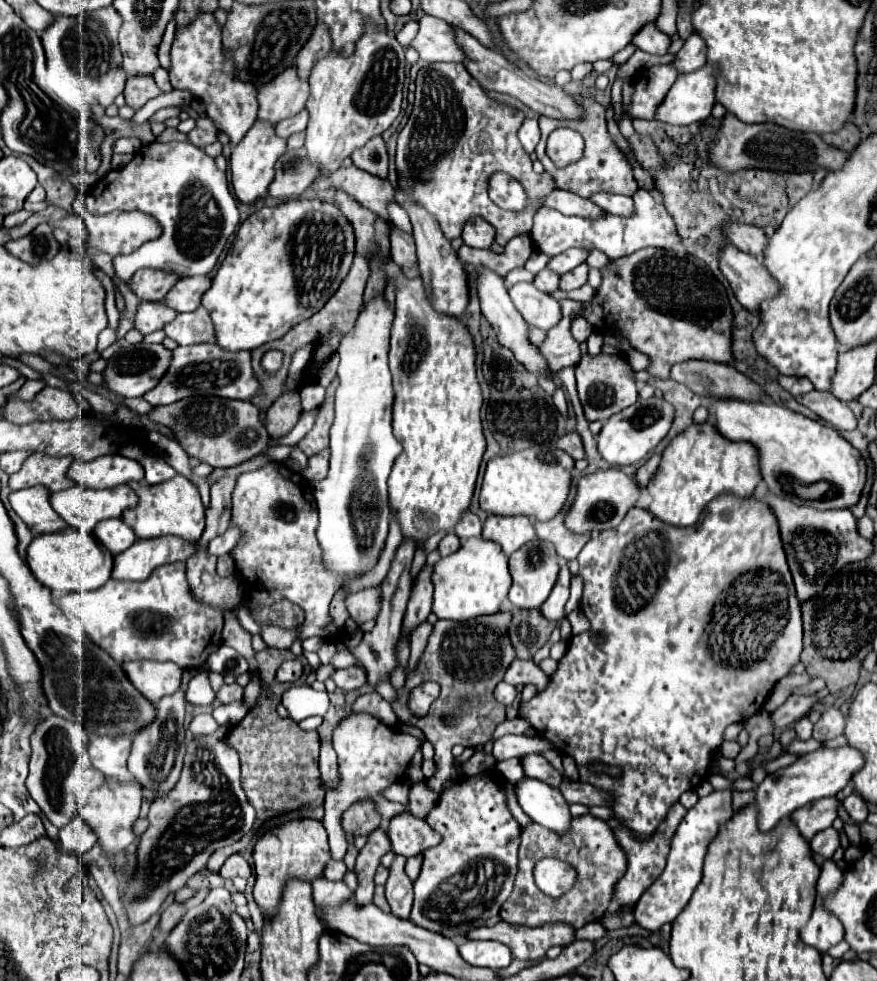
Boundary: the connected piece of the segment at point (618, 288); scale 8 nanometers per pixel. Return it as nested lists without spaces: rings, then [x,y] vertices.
[[[642,248],[600,268],[600,274],[602,284],[592,300],[560,300],[560,322],[548,330],[546,340],[536,346],[552,374],[566,366],[576,366],[580,360],[580,346],[570,332],[572,320],[578,316],[586,318],[598,334],[618,334],[626,338],[634,350],[646,354],[650,358],[646,370],[656,380],[666,380],[672,364],[680,360],[698,358],[730,364],[732,308],[726,288],[700,258],[684,250]]]

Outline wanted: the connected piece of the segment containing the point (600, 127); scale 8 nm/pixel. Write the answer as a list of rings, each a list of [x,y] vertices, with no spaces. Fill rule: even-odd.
[[[576,96],[576,102],[580,102],[584,108],[588,108],[588,118],[584,118],[584,122],[556,122],[552,118],[540,118],[540,130],[542,130],[542,138],[536,146],[536,154],[538,160],[542,162],[544,170],[554,178],[556,188],[560,190],[568,190],[568,192],[576,192],[584,198],[588,198],[588,194],[592,192],[610,192],[610,194],[624,194],[624,196],[632,196],[638,188],[634,176],[632,176],[632,168],[626,160],[626,156],[614,146],[608,128],[606,128],[606,120],[604,120],[604,108],[594,102],[594,98],[586,98],[586,96]],[[556,128],[572,128],[576,132],[582,134],[586,148],[584,148],[584,156],[576,162],[570,164],[566,168],[556,168],[552,166],[552,160],[548,160],[546,156],[546,138],[552,130]]]

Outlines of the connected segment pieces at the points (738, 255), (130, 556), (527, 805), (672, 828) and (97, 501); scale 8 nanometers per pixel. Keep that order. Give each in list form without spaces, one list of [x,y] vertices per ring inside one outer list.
[[[736,246],[720,248],[720,272],[730,282],[736,300],[746,310],[756,312],[764,298],[776,294],[776,282],[772,282],[758,258],[736,250]]]
[[[178,536],[136,540],[134,546],[114,556],[112,578],[146,580],[154,568],[170,562],[186,562],[196,554],[196,544]]]
[[[524,776],[516,782],[516,794],[522,810],[530,816],[532,822],[544,828],[552,828],[558,834],[570,828],[572,816],[568,802],[558,788]]]
[[[678,802],[676,806],[672,806],[672,810],[668,812],[668,818],[664,820],[664,826],[660,826],[660,830],[656,832],[656,838],[650,838],[648,842],[636,842],[628,830],[624,830],[622,826],[614,828],[614,836],[620,844],[620,848],[624,850],[626,858],[628,858],[628,870],[626,874],[616,882],[614,886],[614,904],[620,908],[624,906],[634,906],[638,902],[638,898],[644,894],[644,890],[662,874],[664,866],[666,866],[666,856],[668,856],[668,850],[670,850],[670,840],[678,828],[678,824],[682,822],[682,818],[686,816],[686,808]]]
[[[120,484],[120,486],[114,486],[114,488],[106,488],[106,490],[92,490],[92,488],[82,488],[82,486],[72,486],[68,490],[62,490],[62,492],[54,492],[50,494],[50,504],[52,508],[76,530],[80,532],[86,532],[90,534],[94,530],[94,526],[102,520],[108,520],[108,518],[120,518],[122,512],[128,508],[128,506],[134,506],[138,502],[134,490],[126,484]]]

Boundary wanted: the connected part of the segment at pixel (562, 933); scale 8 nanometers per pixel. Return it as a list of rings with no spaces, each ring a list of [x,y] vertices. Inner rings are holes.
[[[498,922],[496,926],[488,928],[482,926],[480,930],[472,930],[468,934],[472,940],[498,940],[512,950],[514,958],[520,960],[540,960],[546,956],[550,946],[566,946],[574,940],[574,928],[564,924],[548,924],[540,928],[528,926],[512,926],[508,922]]]

